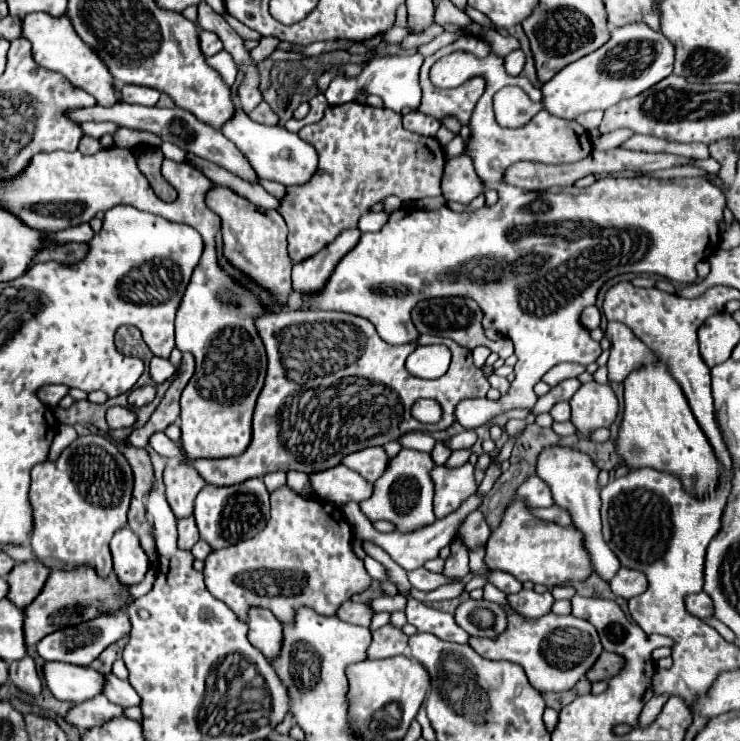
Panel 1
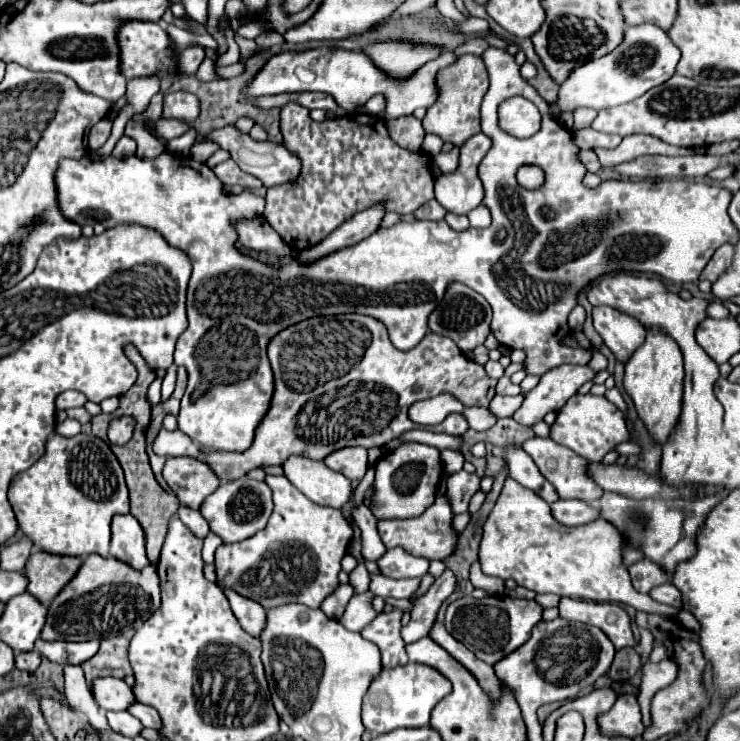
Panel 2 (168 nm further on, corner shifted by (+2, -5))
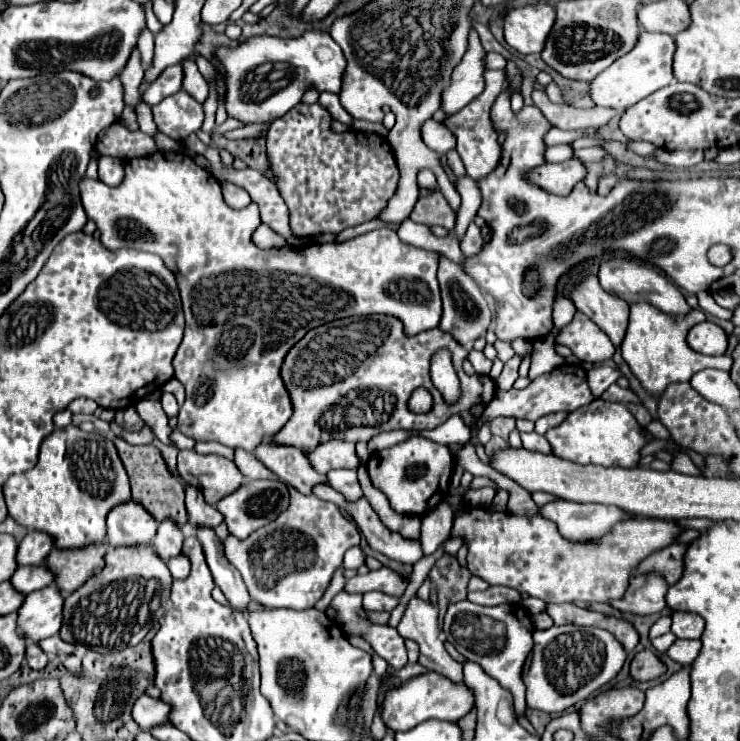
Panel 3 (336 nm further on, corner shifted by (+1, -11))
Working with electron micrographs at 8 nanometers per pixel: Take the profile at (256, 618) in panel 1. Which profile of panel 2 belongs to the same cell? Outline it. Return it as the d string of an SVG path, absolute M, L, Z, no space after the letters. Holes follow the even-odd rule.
M224 589L230 607L236 615L236 619L240 621L240 625L254 637L260 637L262 629L264 629L264 615L266 611L262 609L262 605L256 605L256 601L248 599L248 597L240 597L234 589Z

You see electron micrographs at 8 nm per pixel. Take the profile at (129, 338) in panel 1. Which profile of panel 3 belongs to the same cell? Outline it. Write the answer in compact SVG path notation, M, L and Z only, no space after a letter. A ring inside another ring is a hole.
M115 437L113 443L115 443L117 453L119 453L119 457L121 457L123 465L125 465L127 475L129 475L133 501L141 503L157 523L161 523L165 519L173 519L179 527L183 527L187 523L187 513L185 513L185 505L183 505L183 489L185 489L185 485L181 483L181 479L173 477L167 471L159 449L157 447L135 447L135 445L129 445L121 437Z

